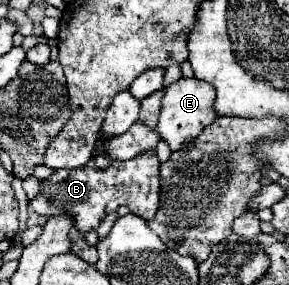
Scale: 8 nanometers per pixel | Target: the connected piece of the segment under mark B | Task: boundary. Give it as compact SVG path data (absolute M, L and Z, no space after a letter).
M144 151L142 155L136 155L134 159L128 161L110 161L106 169L98 169L92 165L92 161L86 167L80 169L56 169L48 179L42 179L40 183L40 193L32 199L28 199L28 207L36 215L44 217L54 217L54 215L70 215L74 221L74 227L86 235L92 229L98 229L102 219L116 211L120 205L126 205L132 213L144 217L144 219L154 219L158 205L160 205L160 161L156 157L156 151Z

